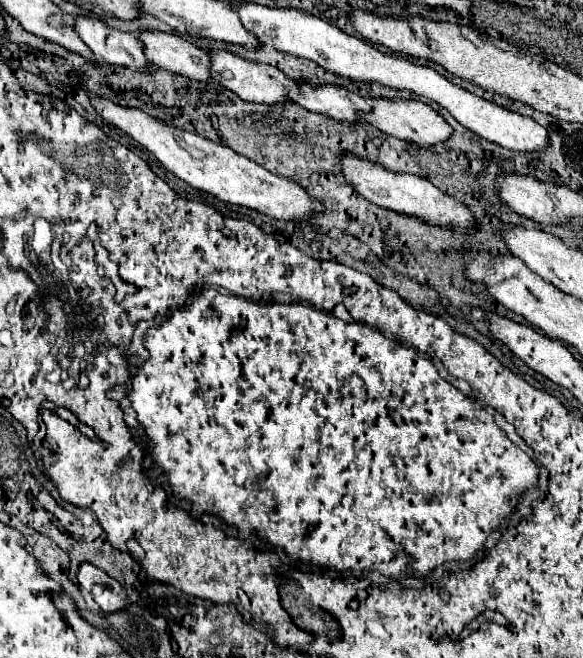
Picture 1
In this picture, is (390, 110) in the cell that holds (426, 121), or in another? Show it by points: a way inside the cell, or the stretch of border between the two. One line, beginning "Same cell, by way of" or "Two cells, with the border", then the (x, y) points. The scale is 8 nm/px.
Same cell, by way of (408, 117)

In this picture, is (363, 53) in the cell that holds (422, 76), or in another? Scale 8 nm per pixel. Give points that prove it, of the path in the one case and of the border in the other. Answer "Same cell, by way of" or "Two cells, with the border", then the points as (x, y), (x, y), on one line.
Same cell, by way of (391, 75)

